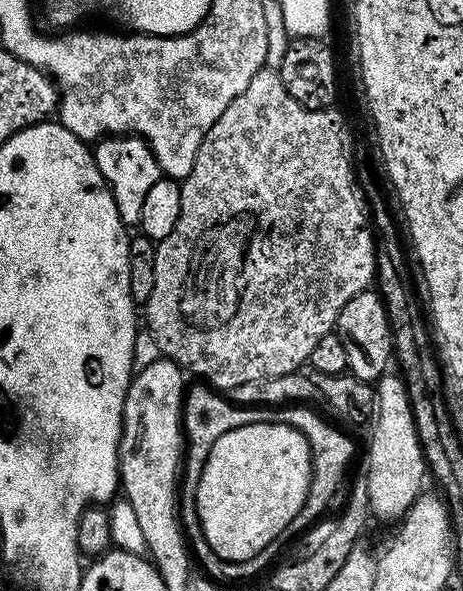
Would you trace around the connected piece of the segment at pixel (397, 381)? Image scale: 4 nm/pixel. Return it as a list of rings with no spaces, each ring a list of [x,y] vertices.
[[[382,374],[375,383],[375,422],[369,439],[369,509],[381,519],[400,520],[417,496],[422,494],[421,482],[427,479],[425,459],[413,424],[409,391],[400,374]]]

